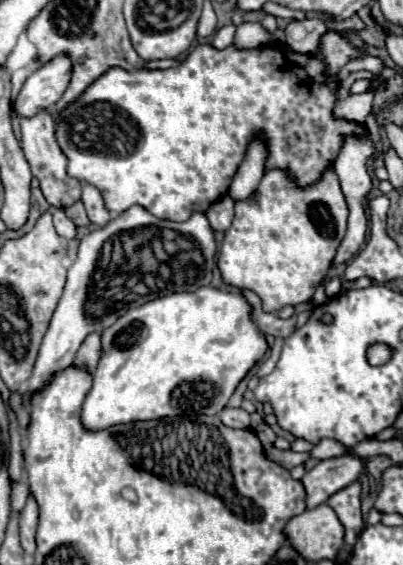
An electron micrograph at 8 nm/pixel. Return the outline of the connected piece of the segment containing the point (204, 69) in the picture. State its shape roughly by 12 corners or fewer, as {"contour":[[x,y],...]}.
{"contour":[[198,45],[110,67],[56,121],[108,211],[186,221],[250,135],[312,185],[338,157],[336,87],[366,55]]}

